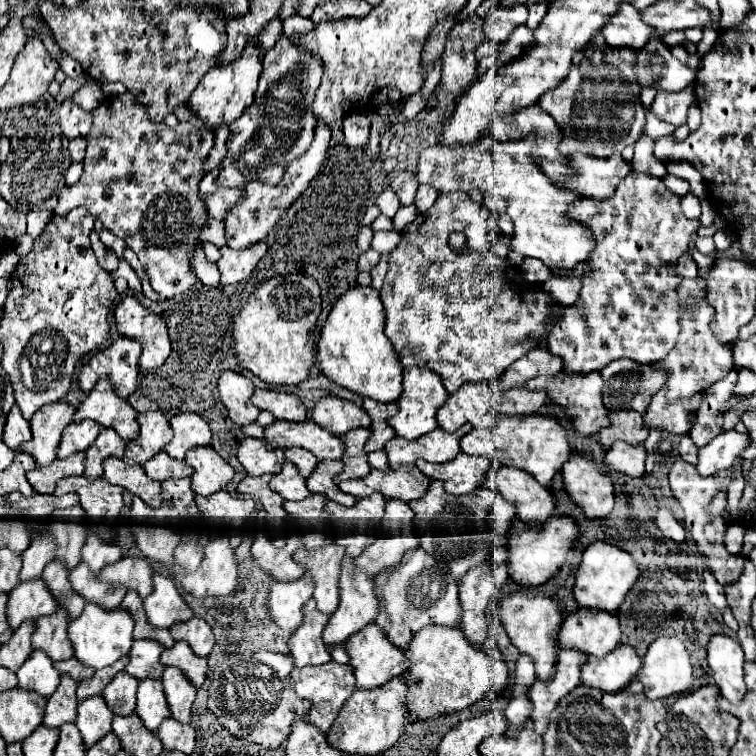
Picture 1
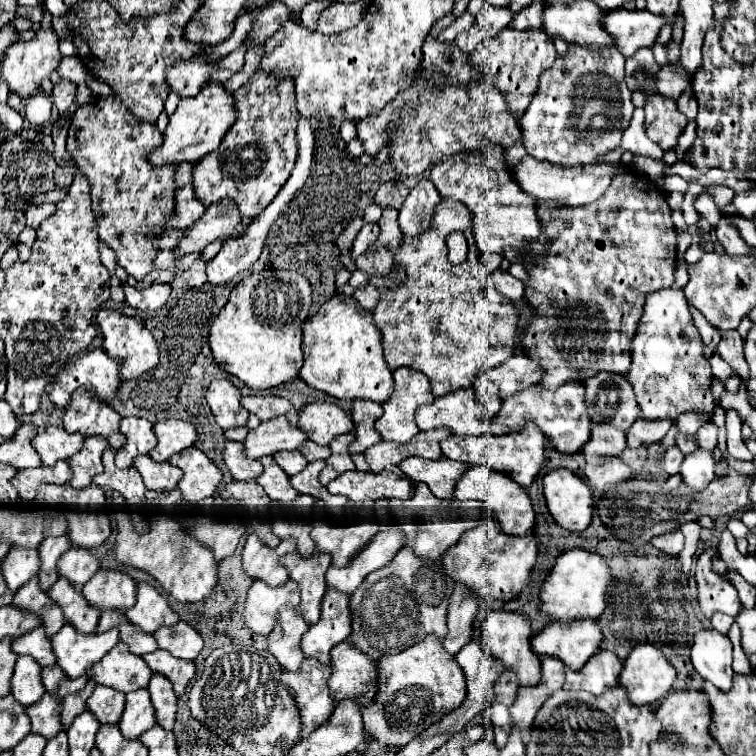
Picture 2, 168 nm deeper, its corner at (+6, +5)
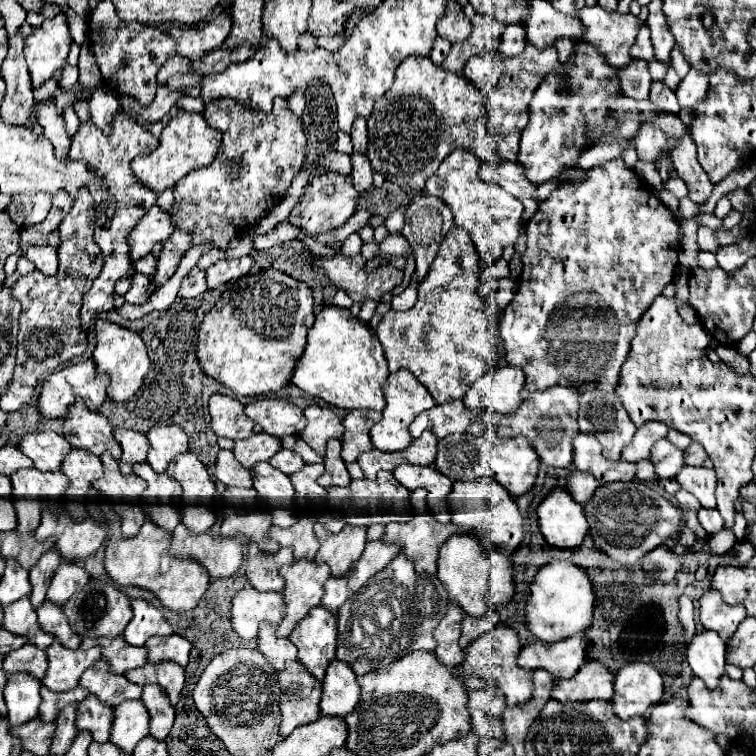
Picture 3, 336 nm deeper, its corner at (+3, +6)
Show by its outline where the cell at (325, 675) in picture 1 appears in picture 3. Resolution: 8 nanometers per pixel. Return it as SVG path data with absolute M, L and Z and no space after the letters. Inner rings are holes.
M297 660L289 662L283 672L279 672L279 686L287 694L287 700L281 700L281 726L279 732L289 736L297 726L309 724L321 716L319 696L323 690L321 680L315 680L303 664Z

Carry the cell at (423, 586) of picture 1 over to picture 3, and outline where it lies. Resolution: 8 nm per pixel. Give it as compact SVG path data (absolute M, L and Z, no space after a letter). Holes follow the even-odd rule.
M399 554L339 608L337 658L351 664L357 676L363 676L369 670L399 660L411 650L435 650L433 630L445 616L447 606L447 588L443 588L439 576L419 576L413 564Z

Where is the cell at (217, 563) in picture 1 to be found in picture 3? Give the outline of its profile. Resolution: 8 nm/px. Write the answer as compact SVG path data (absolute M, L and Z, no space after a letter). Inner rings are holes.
M109 504L105 506L105 526L109 536L105 550L105 570L115 582L153 590L163 606L171 608L173 612L189 612L199 604L209 588L209 576L203 572L203 566L197 560L179 560L177 556L171 556L171 532L159 528L151 522L151 518L147 518L137 536L123 538L119 516Z

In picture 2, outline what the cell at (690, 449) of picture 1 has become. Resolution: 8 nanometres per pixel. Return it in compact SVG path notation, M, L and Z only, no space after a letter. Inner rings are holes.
M672 445L672 447L662 455L662 459L660 459L660 469L662 469L666 475L678 475L678 473L680 473L680 463L682 463L682 459L684 459L682 451L680 451L676 445Z

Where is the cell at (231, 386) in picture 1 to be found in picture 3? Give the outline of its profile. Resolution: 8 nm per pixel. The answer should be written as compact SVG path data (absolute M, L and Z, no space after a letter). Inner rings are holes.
M213 394L209 398L209 414L217 436L237 440L253 434L255 422L245 416L243 404L237 398L231 398L227 394Z

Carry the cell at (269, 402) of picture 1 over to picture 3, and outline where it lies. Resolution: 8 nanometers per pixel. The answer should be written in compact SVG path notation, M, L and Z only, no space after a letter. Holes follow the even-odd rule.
M259 398L245 406L245 414L273 436L301 434L307 424L303 412L295 404L281 398Z

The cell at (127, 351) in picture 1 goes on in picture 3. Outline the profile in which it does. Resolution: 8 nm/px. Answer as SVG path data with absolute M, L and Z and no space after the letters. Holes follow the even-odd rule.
M91 358L47 376L47 380L43 382L41 394L39 394L39 412L45 418L67 416L67 410L75 402L77 396L83 398L87 408L91 410L97 410L107 400L107 376L99 376L99 372L95 372L95 362Z

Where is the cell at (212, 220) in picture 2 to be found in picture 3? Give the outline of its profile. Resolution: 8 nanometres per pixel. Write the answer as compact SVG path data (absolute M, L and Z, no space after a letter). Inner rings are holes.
M175 230L165 242L163 242L163 250L159 254L159 262L157 262L157 274L155 280L157 284L163 284L165 280L169 280L175 272L175 268L179 266L183 254L191 248L191 234L189 232L179 232Z

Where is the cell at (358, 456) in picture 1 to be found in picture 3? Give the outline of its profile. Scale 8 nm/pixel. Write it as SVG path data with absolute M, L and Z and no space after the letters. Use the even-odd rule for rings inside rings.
M329 440L325 454L325 474L319 478L319 484L329 488L329 486L347 486L349 482L351 476L341 458L341 440Z

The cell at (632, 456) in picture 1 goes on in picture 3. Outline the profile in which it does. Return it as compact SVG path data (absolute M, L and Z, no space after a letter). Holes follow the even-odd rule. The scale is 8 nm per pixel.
M573 472L567 480L567 488L579 504L587 504L587 500L591 500L597 486L599 486L599 482L595 480L595 476L591 476L587 472Z

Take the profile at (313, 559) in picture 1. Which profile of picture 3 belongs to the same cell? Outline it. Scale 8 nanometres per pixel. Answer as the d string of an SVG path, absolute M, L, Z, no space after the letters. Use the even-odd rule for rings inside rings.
M295 560L281 568L285 578L285 604L287 614L277 628L277 636L289 636L289 632L307 616L307 612L317 606L323 598L323 584L329 580L331 570L327 564L315 564L309 560Z

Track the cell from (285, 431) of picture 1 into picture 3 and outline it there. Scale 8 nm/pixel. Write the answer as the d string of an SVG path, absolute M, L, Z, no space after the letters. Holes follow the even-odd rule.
M259 432L259 434L253 434L245 440L235 440L233 454L245 468L253 468L257 462L269 460L281 448L283 448L281 438L271 436L267 432Z

